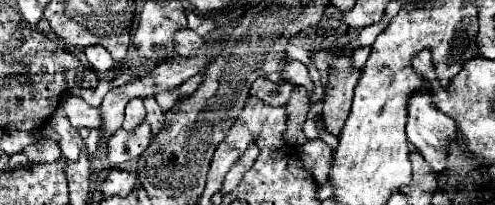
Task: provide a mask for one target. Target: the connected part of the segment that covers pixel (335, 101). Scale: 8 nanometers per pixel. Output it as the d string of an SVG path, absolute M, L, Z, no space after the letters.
M340 57L332 63L334 71L328 77L328 91L324 97L322 123L326 131L340 133L340 125L344 125L344 117L350 113L350 103L354 95L356 81L360 79L360 71L352 67L350 57Z

